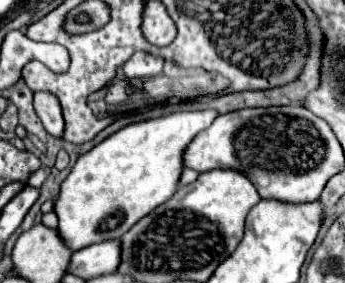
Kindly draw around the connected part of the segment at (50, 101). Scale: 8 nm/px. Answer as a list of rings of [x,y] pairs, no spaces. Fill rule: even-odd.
[[[36,92],[34,94],[34,110],[38,118],[42,120],[48,134],[62,134],[64,132],[64,120],[60,102],[56,96],[50,96],[50,92]]]

